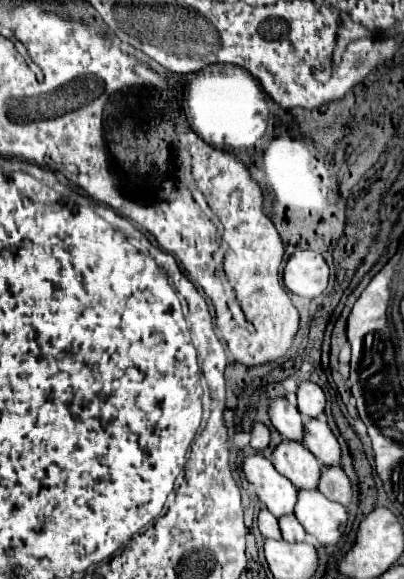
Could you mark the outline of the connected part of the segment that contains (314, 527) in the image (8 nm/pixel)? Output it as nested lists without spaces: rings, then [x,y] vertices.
[[[298,489],[294,515],[318,545],[338,545],[346,527],[346,509],[318,489]]]

